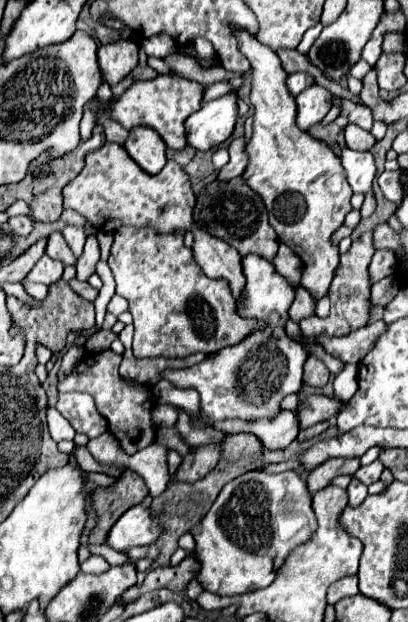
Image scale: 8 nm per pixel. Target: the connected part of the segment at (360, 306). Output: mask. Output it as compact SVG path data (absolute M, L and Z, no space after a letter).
M367 230L357 240L353 240L347 252L341 254L341 264L335 272L335 280L331 282L331 314L325 320L317 316L309 316L299 322L301 332L305 336L319 336L319 334L347 336L367 324L367 318L371 312L371 302L369 302L371 282L369 282L367 266L371 262L371 256L373 256L373 244L371 244L371 232Z

